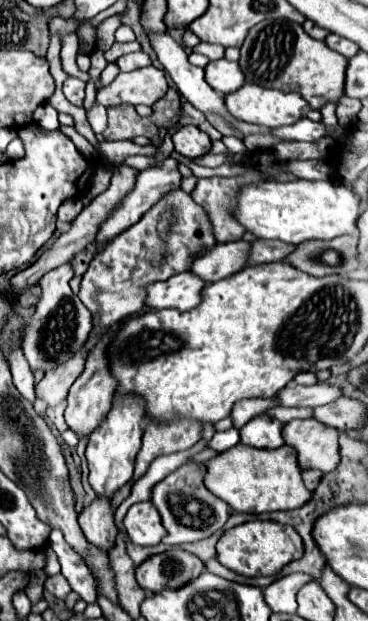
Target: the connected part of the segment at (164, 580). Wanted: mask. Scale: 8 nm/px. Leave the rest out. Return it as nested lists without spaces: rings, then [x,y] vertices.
[[[172,548],[164,554],[150,556],[136,568],[136,580],[146,592],[162,592],[162,590],[178,590],[184,584],[194,582],[204,572],[204,562],[182,550]]]

